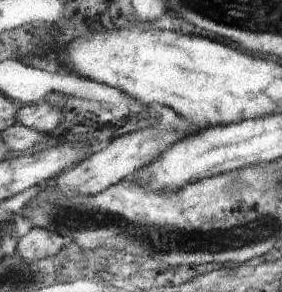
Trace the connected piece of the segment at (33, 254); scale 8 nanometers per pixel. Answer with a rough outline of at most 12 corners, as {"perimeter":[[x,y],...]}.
{"perimeter":[[34,227],[17,240],[27,263],[70,247],[71,238]]}

